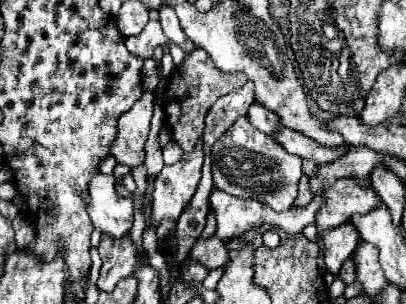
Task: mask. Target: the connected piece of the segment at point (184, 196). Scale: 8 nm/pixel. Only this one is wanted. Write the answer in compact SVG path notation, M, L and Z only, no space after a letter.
M197 142L197 148L191 154L185 154L177 164L163 166L155 178L151 226L157 228L161 220L175 220L191 202L197 182L201 178L203 164L203 142Z

